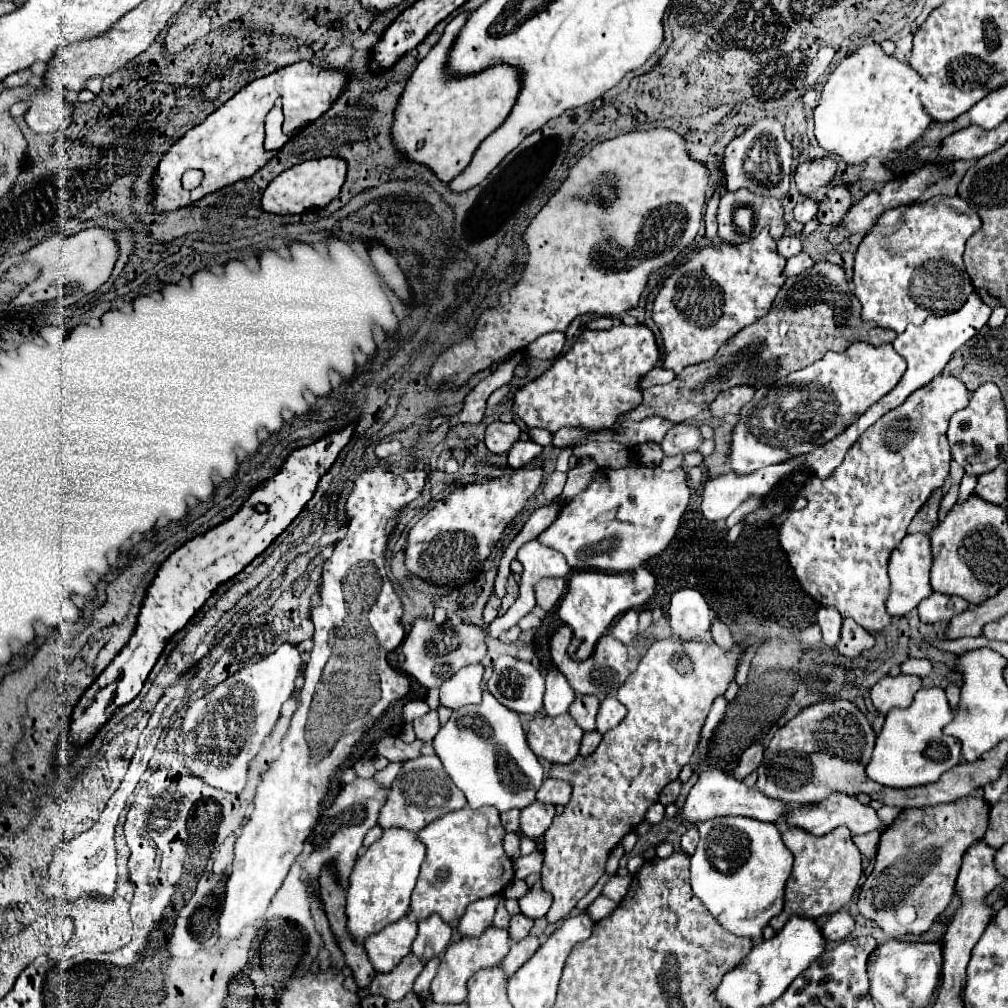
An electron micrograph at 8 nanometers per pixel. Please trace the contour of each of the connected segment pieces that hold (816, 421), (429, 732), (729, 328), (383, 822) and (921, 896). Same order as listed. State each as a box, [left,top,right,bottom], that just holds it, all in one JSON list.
[[727,342,905,476],[413,710,439,742],[653,228,785,374],[379,754,467,832],[857,790,989,938]]

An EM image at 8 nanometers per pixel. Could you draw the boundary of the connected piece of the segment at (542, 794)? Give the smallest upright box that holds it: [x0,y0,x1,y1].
[537,778,571,804]

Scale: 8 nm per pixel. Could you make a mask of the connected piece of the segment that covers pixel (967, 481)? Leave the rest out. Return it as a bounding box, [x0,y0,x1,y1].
[959,474,975,504]

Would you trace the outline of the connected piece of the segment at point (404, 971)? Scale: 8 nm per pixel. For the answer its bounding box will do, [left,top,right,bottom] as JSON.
[369,954,425,1000]

